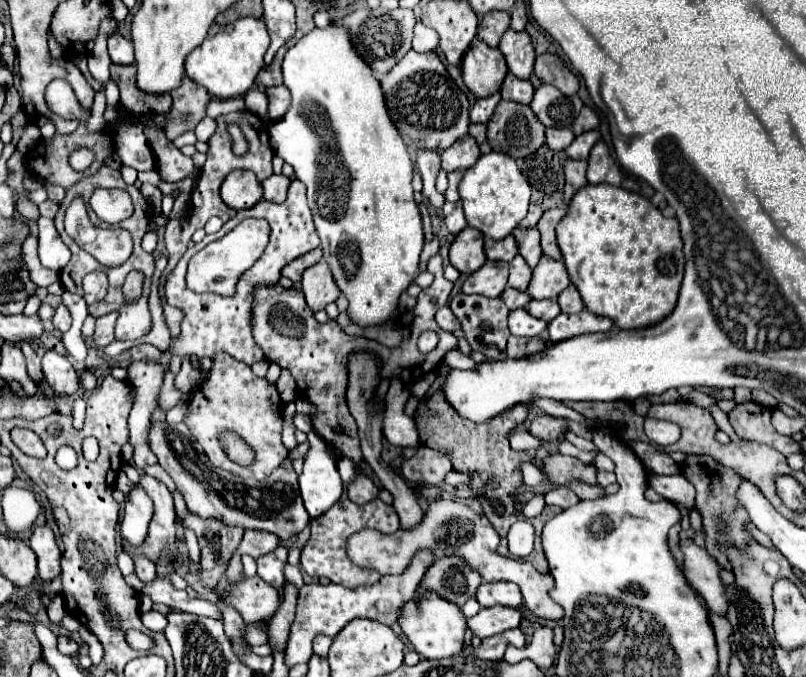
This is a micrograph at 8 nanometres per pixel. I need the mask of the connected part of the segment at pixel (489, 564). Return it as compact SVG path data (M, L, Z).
M437 498L437 500L429 502L429 508L427 508L423 520L411 530L399 528L393 534L381 534L379 530L367 528L367 530L355 532L347 540L347 556L351 558L353 564L357 564L361 568L377 570L383 576L385 574L403 574L407 570L407 566L411 564L411 558L423 548L431 548L435 552L435 560L443 558L443 556L461 556L475 572L481 574L481 578L485 582L499 582L499 580L515 582L521 588L525 606L533 614L537 614L541 618L549 618L549 620L563 618L561 606L549 596L549 590L555 586L553 576L537 574L537 570L529 562L519 562L515 558L499 556L497 546L499 546L499 534L487 522L485 516L479 516L473 508L469 508L461 502Z

